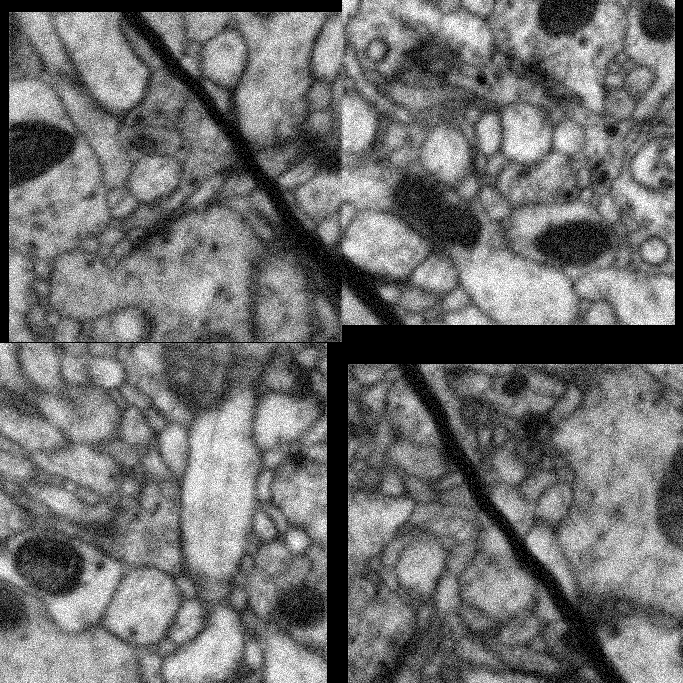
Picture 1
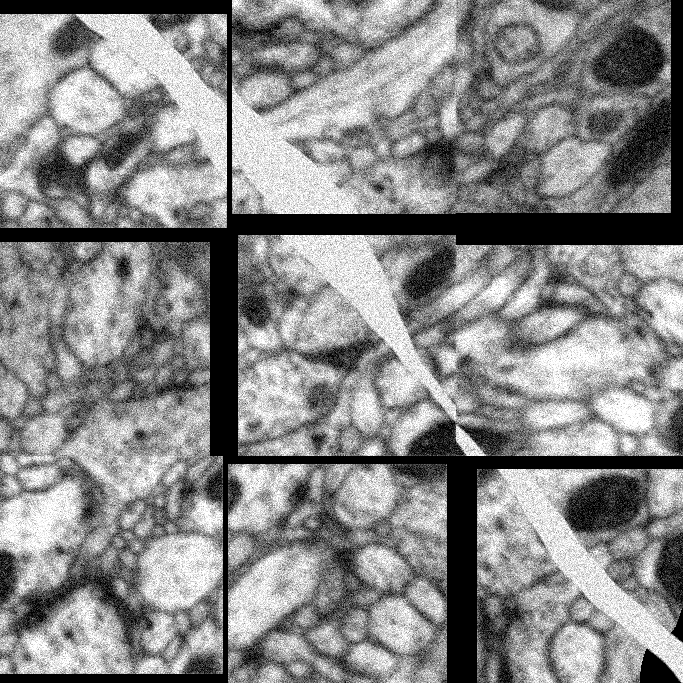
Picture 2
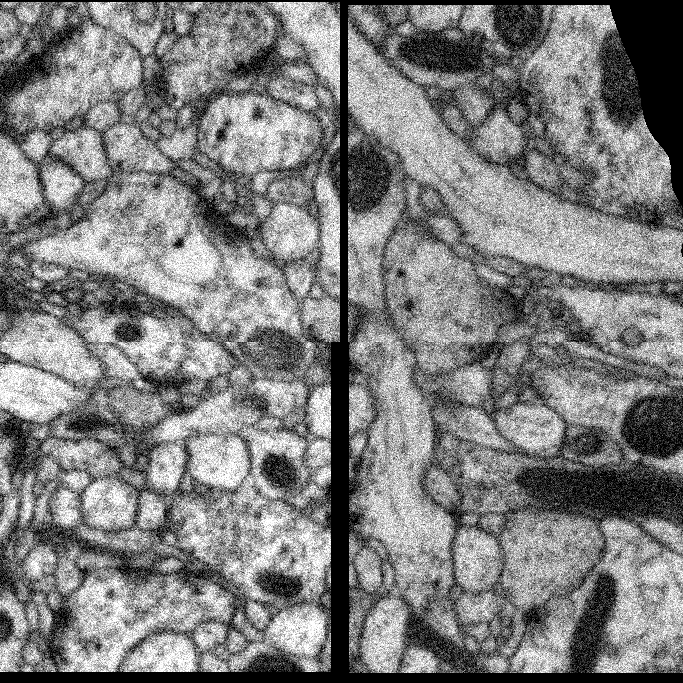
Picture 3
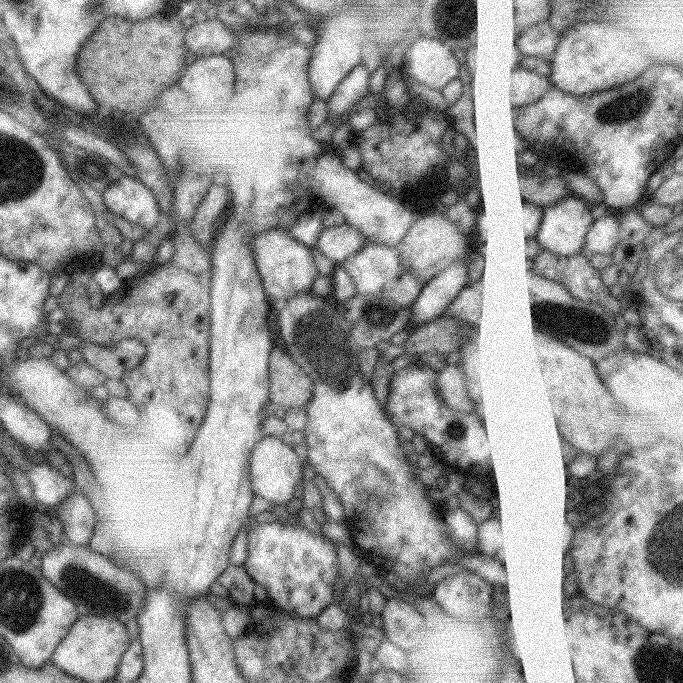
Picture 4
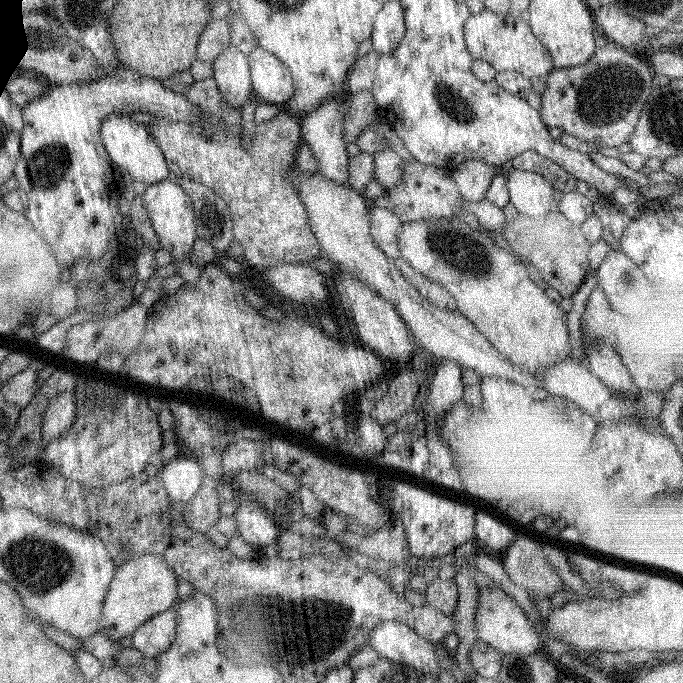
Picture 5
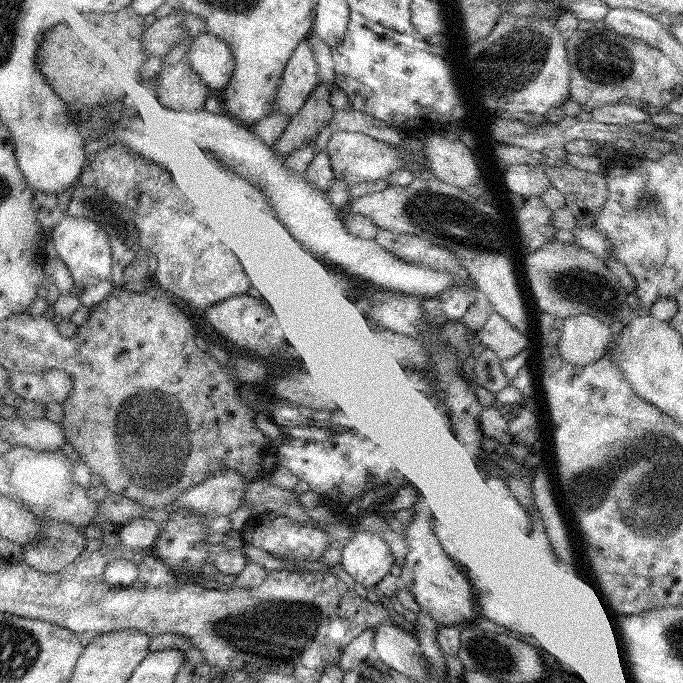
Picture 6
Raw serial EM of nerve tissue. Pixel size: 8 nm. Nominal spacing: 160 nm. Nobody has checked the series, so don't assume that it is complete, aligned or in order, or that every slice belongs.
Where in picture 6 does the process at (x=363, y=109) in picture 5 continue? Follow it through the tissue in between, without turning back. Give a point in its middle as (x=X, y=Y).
(x=319, y=111)

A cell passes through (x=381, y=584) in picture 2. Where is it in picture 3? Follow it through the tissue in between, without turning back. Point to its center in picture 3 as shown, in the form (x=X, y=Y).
(x=167, y=462)

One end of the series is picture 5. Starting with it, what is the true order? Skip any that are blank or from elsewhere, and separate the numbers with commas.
5, 6, 1, 4, 3, 2

